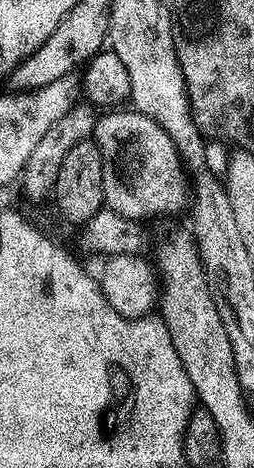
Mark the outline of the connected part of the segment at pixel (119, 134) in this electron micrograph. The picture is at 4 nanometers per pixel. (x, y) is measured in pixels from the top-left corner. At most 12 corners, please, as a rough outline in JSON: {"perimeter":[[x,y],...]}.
{"perimeter":[[134,111],[95,119],[104,206],[175,213],[189,177],[173,139]]}

